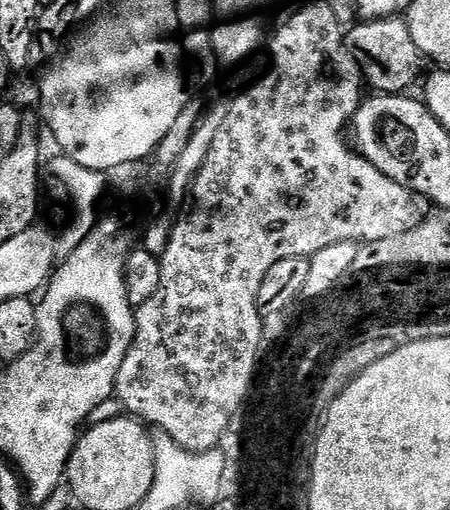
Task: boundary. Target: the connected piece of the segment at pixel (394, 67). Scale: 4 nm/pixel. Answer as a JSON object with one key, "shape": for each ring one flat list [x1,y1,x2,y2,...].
{"shape":[[401,20,390,22,361,22,358,28,351,32,351,48,357,57,357,65,361,68,361,75,364,83,373,87,372,91,386,96,405,94,410,91,409,87,417,80,417,75,421,72,423,57,421,51,411,42,408,23]]}

